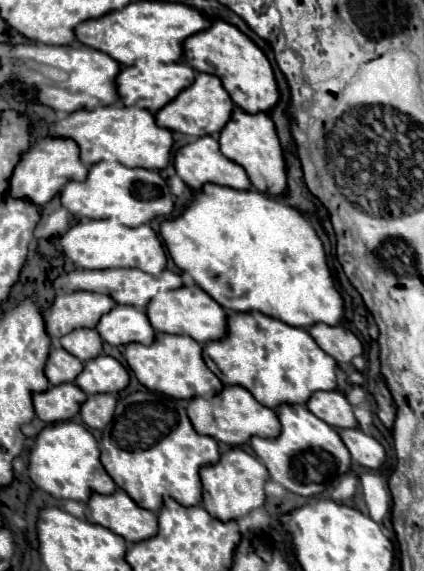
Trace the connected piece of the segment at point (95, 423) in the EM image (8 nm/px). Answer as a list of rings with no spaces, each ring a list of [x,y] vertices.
[[[100,393],[100,395],[90,395],[84,405],[82,405],[82,421],[92,427],[92,429],[102,429],[108,425],[108,421],[112,419],[114,413],[114,405],[116,399],[112,395]]]

